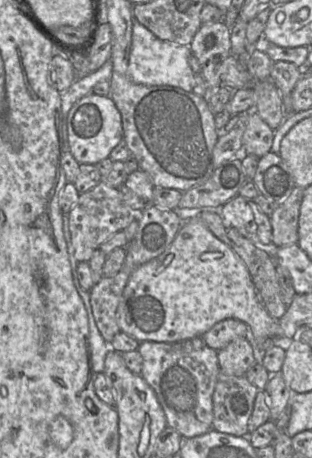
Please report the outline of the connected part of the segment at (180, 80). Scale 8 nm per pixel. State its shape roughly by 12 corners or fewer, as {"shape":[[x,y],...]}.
{"shape":[[133,17],[132,82],[191,92],[189,46],[158,39]]}

